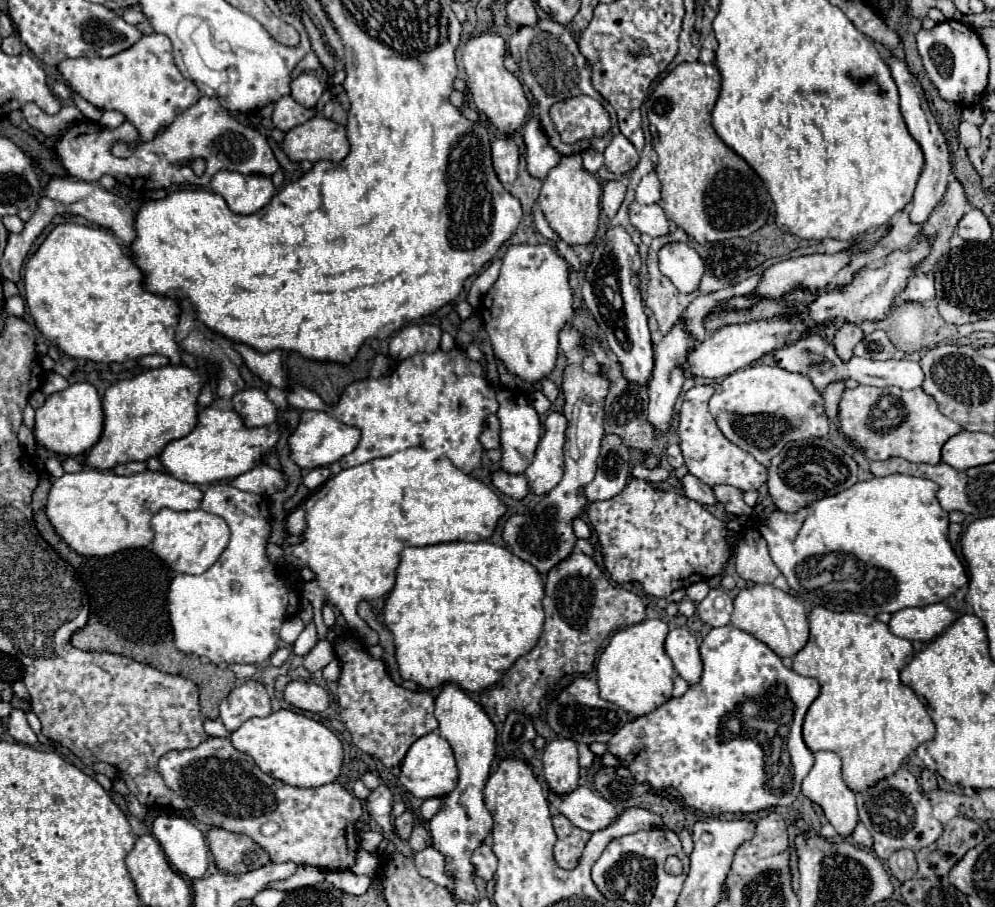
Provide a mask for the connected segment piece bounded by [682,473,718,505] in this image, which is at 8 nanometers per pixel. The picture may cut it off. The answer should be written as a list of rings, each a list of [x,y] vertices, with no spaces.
[[[686,475],[682,479],[682,487],[684,487],[684,493],[688,499],[700,503],[700,505],[716,505],[716,497],[712,495],[712,489],[708,485],[704,485],[700,479],[696,479],[694,475]]]

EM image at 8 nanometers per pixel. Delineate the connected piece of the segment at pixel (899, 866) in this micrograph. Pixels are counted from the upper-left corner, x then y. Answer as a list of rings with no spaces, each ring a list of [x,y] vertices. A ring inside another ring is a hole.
[[[908,849],[894,851],[894,853],[890,855],[890,859],[888,859],[888,867],[890,867],[892,875],[894,875],[898,881],[912,879],[912,875],[918,871],[914,851],[908,851]]]

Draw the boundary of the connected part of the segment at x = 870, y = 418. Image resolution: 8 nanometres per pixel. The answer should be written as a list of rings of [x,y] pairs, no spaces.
[[[866,387],[844,389],[840,399],[840,431],[854,447],[870,461],[884,461],[892,457],[902,457],[912,463],[940,463],[942,445],[962,431],[962,427],[944,417],[938,411],[938,403],[932,395],[926,395],[920,387],[912,391],[902,391],[898,387]]]

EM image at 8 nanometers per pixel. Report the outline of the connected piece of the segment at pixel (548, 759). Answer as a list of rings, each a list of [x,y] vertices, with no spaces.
[[[554,739],[546,745],[544,777],[554,793],[568,793],[578,787],[578,745],[572,739]]]

